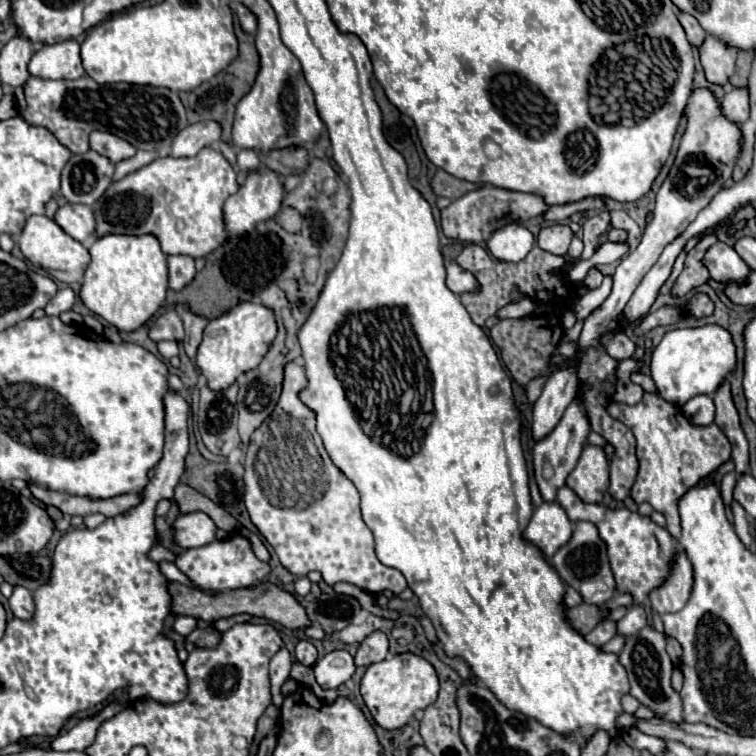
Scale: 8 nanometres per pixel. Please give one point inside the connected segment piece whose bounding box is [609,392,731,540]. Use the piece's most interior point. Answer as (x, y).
(673, 456)

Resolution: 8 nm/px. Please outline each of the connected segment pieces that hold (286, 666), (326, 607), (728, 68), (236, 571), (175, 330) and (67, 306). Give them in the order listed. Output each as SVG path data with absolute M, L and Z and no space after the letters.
M281 648L271 660L271 666L269 666L271 668L271 704L275 708L281 708L281 704L285 700L285 696L281 694L281 686L289 678L291 664L293 664L293 660L291 660L287 648Z
M321 594L305 606L311 624L319 624L325 634L333 634L351 624L351 618L361 612L355 598L343 594Z
M707 36L705 48L701 48L701 66L705 70L707 82L725 86L735 72L735 60L737 60L735 52L729 52L725 44L717 44L713 36Z
M231 536L227 540L215 540L213 544L201 546L201 548L191 548L185 554L177 556L175 560L177 568L185 572L193 584L201 586L203 590L215 590L215 592L225 592L225 590L239 590L239 588L251 588L259 582L263 582L271 568L267 562L261 562L253 550L247 538L241 536Z
M169 308L165 314L161 314L149 330L149 338L153 342L161 342L161 340L181 342L183 336L185 336L185 330L183 330L181 318L177 316L177 312L173 308Z
M67 286L67 288L59 290L59 292L51 298L51 302L45 306L45 314L47 314L47 316L59 316L61 312L71 310L73 302L75 302L75 292Z

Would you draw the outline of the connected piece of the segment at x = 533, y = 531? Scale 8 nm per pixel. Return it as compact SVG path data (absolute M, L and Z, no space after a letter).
M543 502L537 506L529 526L525 528L525 540L537 544L545 558L551 558L561 548L561 544L569 540L571 534L571 520L559 502Z

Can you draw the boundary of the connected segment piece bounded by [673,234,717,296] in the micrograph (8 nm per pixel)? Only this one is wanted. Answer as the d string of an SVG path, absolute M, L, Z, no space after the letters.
M705 234L703 240L689 252L685 260L685 270L673 286L673 296L687 296L691 290L709 280L709 270L703 266L703 256L715 242L717 242L715 236Z

